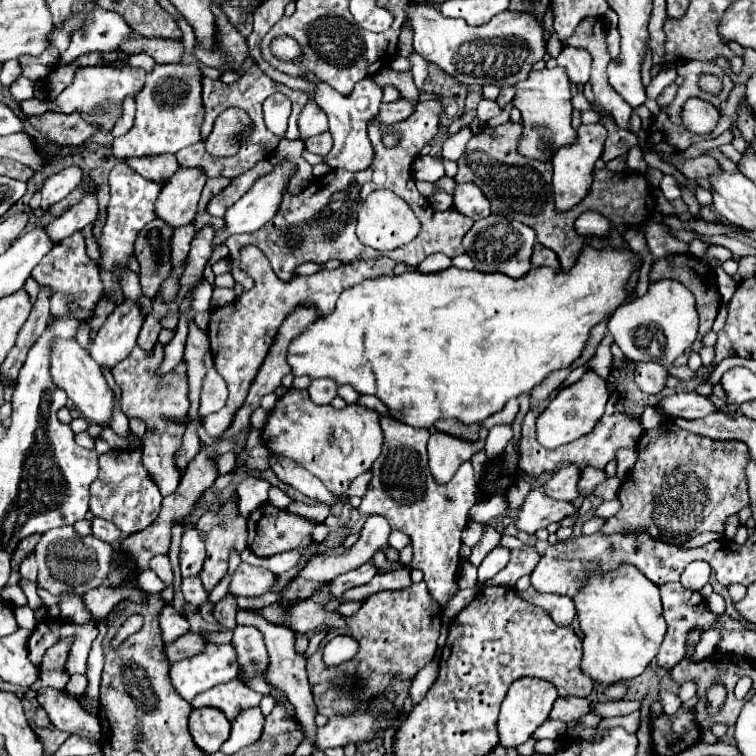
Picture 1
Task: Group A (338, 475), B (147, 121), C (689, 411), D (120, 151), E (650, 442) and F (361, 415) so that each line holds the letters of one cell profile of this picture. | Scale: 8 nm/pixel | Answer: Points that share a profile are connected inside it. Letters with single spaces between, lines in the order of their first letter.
A F
B D
C
E

